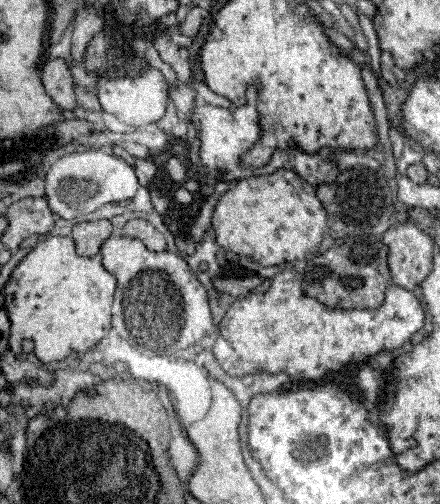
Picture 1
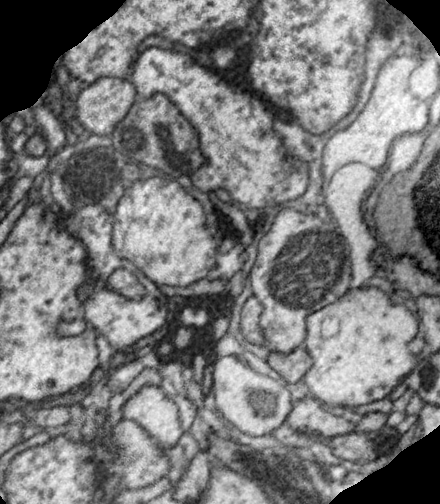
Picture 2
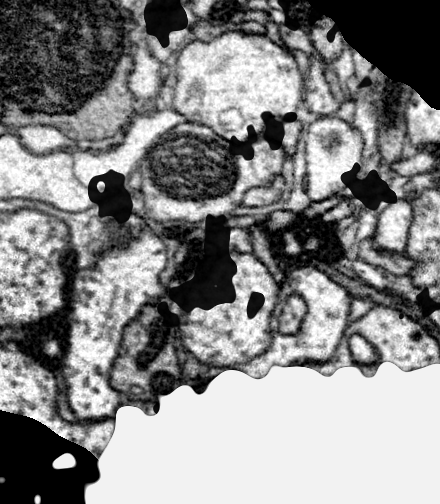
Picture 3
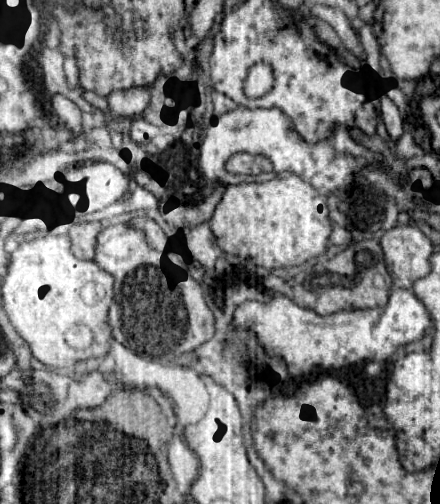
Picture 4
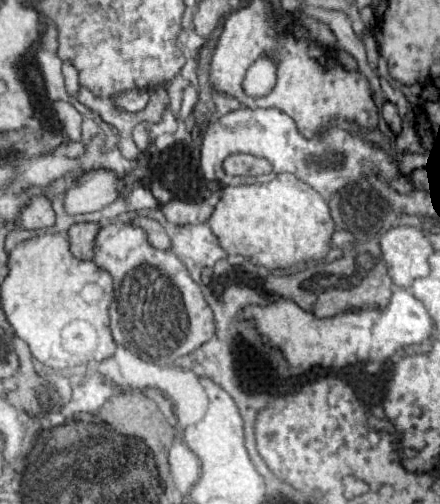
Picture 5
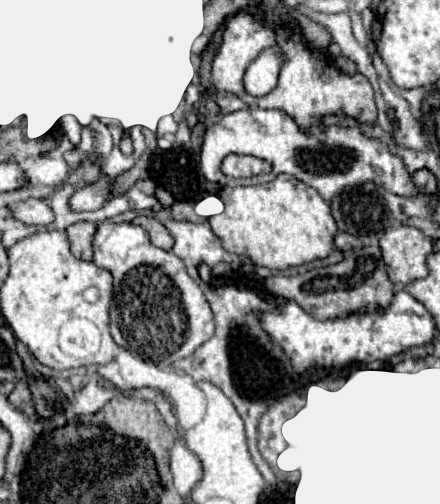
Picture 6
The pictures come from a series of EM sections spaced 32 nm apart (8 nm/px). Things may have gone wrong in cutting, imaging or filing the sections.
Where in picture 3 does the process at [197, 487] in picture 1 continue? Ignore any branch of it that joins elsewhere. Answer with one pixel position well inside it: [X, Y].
[12, 171]

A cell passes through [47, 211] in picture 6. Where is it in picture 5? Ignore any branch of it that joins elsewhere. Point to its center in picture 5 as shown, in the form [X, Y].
[38, 214]

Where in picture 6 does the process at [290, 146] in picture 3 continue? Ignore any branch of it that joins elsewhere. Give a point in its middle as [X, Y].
[82, 235]

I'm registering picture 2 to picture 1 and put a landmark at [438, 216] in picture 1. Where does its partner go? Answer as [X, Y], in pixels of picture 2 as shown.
[56, 104]

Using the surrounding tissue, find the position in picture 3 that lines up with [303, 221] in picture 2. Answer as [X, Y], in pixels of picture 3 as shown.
[153, 194]

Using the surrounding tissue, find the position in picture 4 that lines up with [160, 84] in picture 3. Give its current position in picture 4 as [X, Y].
[87, 371]

